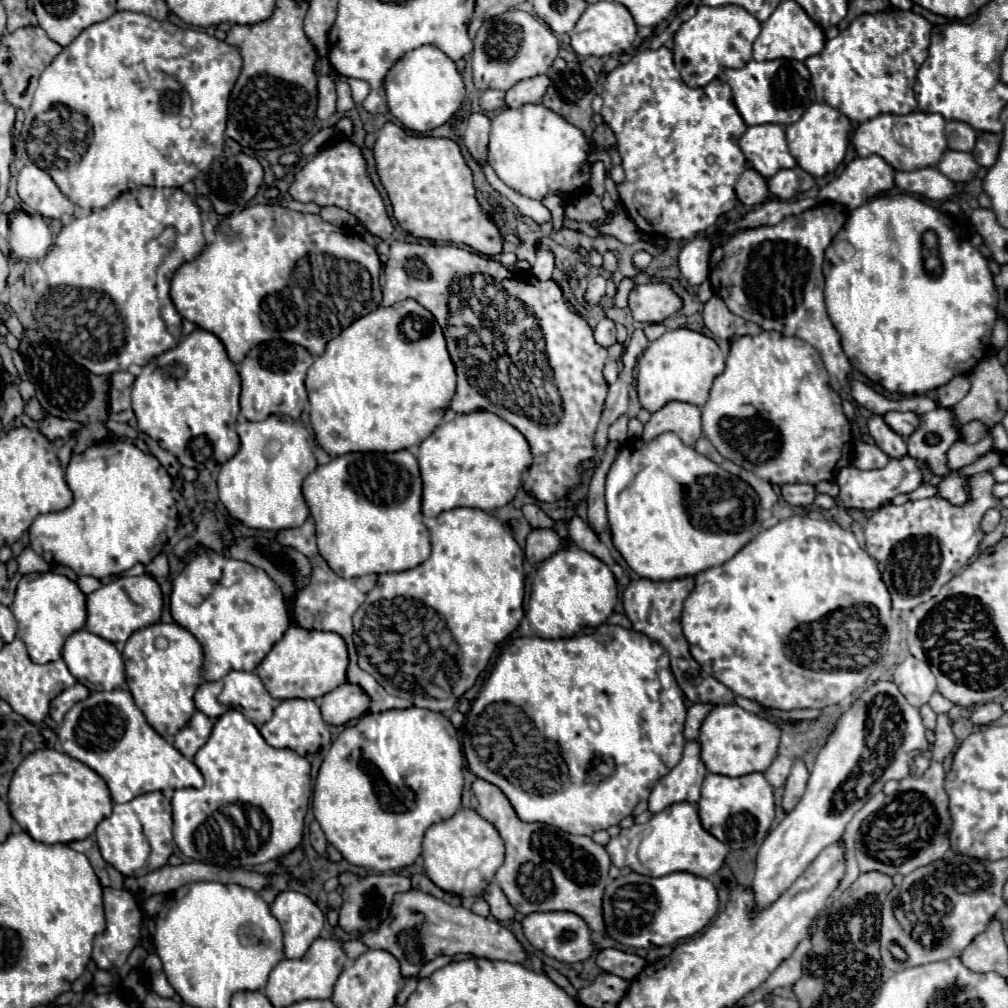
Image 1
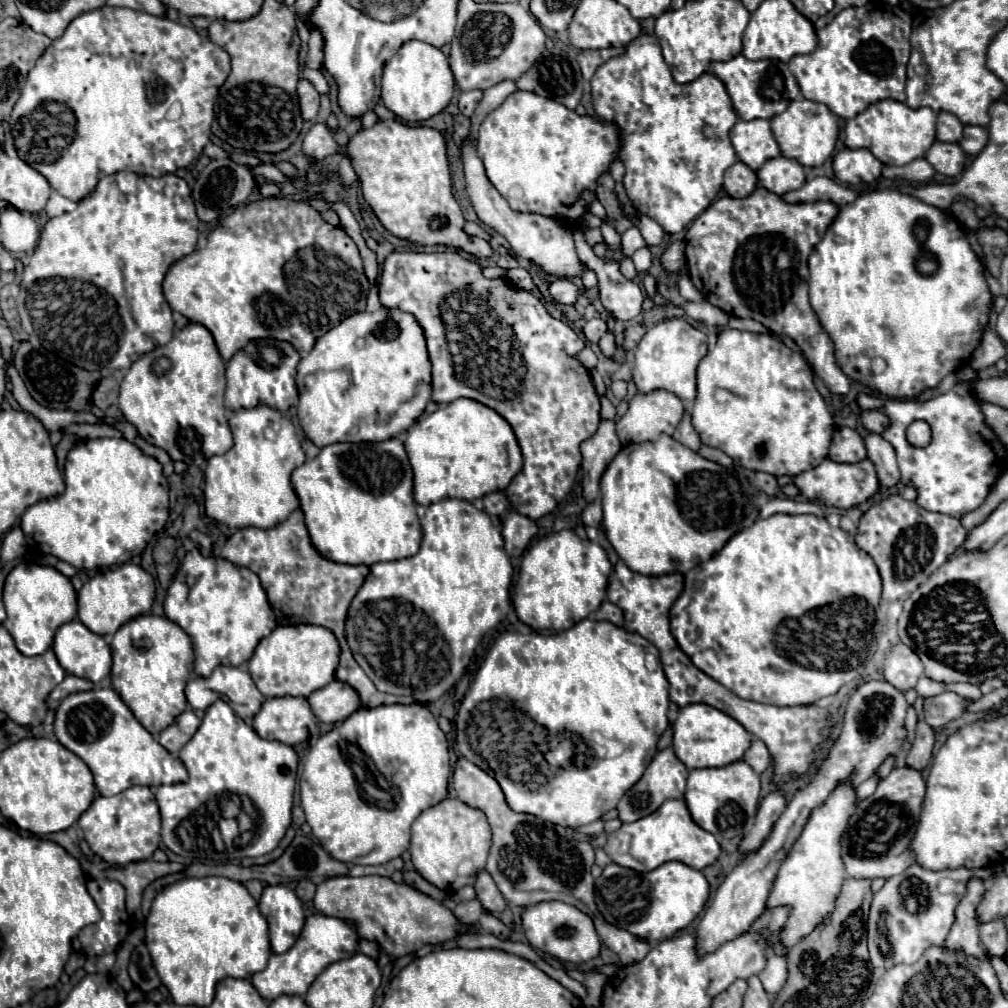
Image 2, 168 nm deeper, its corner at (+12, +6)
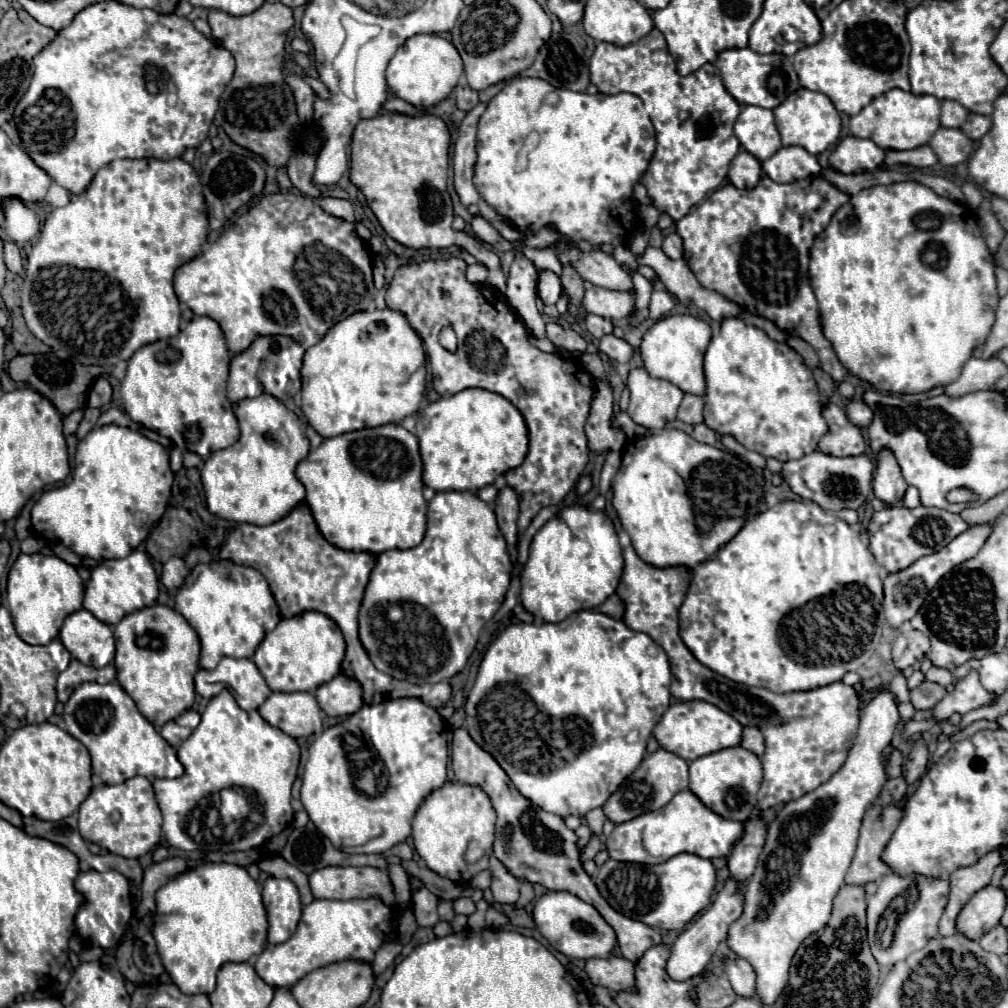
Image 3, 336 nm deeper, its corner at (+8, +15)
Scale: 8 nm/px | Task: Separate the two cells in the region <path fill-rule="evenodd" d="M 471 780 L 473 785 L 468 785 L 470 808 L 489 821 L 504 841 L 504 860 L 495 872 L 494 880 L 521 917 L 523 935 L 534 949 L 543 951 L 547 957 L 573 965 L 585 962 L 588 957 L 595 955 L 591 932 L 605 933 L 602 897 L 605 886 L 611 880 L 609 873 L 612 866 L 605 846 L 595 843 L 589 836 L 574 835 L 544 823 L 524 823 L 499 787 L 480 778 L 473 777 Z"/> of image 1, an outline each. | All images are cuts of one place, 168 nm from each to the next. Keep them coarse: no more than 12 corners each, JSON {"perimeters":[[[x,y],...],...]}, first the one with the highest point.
{"perimeters":[[[473,777],[470,808],[504,841],[494,880],[516,914],[567,911],[605,933],[605,846],[524,823]],[[529,913],[523,935],[547,957],[579,965],[595,955],[584,919]]]}

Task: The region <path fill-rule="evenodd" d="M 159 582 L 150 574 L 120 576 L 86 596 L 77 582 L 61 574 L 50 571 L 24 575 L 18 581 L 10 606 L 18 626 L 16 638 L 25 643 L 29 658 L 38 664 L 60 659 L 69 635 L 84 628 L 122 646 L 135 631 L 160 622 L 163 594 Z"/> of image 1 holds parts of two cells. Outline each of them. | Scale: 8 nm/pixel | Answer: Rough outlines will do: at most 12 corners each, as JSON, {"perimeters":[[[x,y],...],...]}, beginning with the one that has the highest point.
{"perimeters":[[[51,571],[22,576],[10,606],[35,663],[86,628],[86,595]],[[150,574],[86,596],[86,630],[116,646],[160,622]]]}

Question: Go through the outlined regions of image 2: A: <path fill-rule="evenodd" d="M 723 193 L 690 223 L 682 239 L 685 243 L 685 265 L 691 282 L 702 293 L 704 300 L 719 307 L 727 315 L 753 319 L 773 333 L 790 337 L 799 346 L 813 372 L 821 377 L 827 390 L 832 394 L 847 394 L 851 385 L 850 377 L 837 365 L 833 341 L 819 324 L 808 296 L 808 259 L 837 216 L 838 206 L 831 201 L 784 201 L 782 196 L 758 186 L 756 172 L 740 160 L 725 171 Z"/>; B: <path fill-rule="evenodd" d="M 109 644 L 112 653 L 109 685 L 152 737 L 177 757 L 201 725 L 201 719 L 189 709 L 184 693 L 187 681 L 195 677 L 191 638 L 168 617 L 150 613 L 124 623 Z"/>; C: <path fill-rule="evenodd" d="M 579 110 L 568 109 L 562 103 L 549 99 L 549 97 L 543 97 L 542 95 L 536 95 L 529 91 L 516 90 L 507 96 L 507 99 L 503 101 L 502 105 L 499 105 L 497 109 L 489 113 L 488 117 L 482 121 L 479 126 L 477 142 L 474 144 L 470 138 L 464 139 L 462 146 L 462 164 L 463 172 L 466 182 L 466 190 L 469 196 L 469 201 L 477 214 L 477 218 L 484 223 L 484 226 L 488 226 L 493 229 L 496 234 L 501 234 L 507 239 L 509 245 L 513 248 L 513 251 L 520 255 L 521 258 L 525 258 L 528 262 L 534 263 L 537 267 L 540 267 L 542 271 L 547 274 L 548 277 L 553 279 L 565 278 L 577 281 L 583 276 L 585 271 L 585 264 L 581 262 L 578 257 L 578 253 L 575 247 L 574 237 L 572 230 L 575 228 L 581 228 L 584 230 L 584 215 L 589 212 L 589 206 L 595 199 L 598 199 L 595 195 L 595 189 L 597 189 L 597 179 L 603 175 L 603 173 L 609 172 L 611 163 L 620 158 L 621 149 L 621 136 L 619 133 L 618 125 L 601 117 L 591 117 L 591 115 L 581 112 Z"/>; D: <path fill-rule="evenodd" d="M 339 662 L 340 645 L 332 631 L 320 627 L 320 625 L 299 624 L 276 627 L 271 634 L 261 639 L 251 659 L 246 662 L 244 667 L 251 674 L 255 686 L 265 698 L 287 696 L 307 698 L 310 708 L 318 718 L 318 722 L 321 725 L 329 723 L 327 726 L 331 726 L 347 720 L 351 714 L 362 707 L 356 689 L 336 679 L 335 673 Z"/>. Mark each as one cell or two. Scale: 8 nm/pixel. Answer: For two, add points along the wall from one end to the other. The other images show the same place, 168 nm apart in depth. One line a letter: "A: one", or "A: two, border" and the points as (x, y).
A: two, border (758, 187), (743, 197), (733, 197), (724, 194)
B: two, border (188, 709), (185, 709), (157, 738)
C: two, border (476, 144), (476, 155), (484, 166), (488, 180), (514, 210), (552, 216), (571, 230)
D: two, border (335, 678), (315, 690), (308, 698)

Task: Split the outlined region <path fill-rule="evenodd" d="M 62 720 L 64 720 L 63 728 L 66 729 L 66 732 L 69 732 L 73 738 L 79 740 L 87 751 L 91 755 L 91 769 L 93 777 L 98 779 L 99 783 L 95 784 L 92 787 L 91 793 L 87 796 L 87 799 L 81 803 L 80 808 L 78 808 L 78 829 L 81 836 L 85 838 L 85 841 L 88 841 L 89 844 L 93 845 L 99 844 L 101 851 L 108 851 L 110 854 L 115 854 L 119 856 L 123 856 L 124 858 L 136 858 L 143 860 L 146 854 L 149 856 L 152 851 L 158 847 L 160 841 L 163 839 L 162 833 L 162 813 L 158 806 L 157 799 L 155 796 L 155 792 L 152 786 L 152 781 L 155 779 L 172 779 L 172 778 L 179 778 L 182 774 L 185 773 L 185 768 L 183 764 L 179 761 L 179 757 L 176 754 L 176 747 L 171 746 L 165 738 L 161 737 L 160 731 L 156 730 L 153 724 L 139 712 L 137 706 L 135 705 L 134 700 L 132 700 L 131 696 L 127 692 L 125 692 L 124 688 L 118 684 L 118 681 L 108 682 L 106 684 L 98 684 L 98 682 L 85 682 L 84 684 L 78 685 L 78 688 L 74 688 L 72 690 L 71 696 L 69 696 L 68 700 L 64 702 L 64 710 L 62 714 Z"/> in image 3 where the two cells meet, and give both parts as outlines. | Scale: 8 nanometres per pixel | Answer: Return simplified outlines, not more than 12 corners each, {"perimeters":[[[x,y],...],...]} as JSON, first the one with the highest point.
{"perimeters":[[[118,681],[85,682],[63,728],[93,777],[179,778],[183,764]],[[152,781],[99,782],[78,808],[85,841],[143,860],[163,839]]]}

